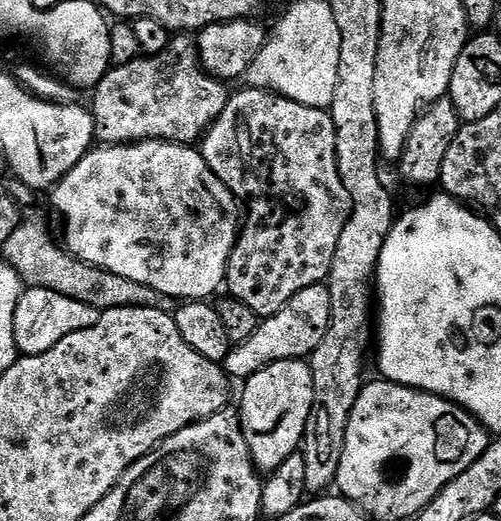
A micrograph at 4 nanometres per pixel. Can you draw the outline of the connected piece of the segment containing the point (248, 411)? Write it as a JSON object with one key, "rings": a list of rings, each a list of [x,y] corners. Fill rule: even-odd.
{"rings":[[[305,360],[272,363],[264,367],[264,371],[256,371],[241,389],[240,416],[244,439],[254,460],[254,468],[269,475],[288,459],[288,455],[299,452],[308,427],[308,415],[312,415],[312,371]]]}

